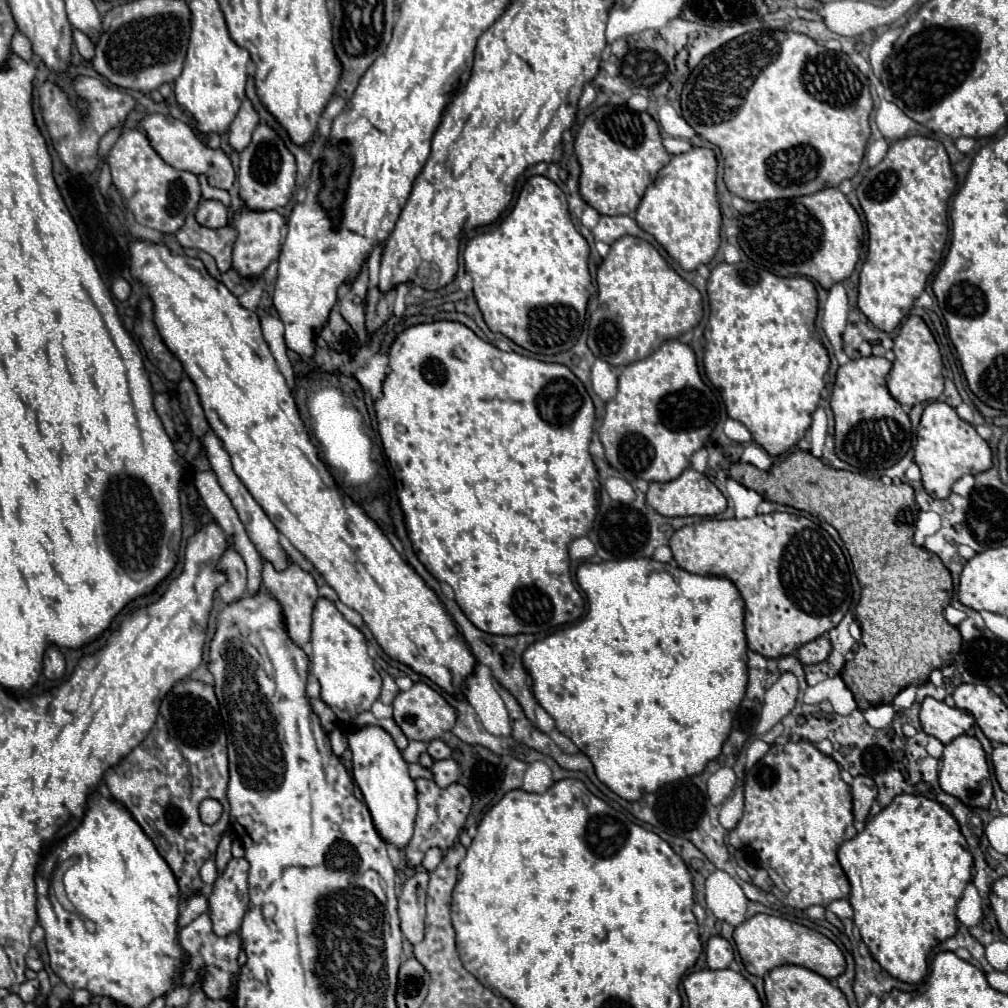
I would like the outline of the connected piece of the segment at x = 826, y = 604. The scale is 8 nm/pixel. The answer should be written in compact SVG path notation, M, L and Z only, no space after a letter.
M772 512L742 520L708 518L696 526L676 530L670 538L670 550L682 570L704 576L724 576L736 584L745 603L744 627L748 648L766 658L794 654L800 646L832 630L832 626L836 626L852 606L850 566L842 548L822 526L806 516Z

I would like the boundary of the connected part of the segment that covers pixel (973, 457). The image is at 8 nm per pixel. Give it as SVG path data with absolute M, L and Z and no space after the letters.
M932 402L926 406L916 442L916 464L922 470L922 484L932 498L946 498L952 484L964 474L978 474L992 468L992 450L988 442L974 430L972 424L962 420L946 402Z

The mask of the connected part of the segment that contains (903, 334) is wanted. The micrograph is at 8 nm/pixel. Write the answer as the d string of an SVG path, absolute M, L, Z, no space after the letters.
M908 316L908 320L902 324L900 334L894 338L894 366L888 374L888 390L890 394L900 402L908 406L916 406L922 402L938 400L938 396L944 392L944 376L942 376L942 356L938 350L938 344L926 326L926 322L920 316Z

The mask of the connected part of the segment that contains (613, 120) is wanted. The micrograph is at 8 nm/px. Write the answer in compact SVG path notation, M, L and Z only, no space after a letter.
M604 104L594 110L578 130L574 150L582 166L580 194L606 216L632 214L658 170L670 162L656 120L648 112L634 112L628 106Z

